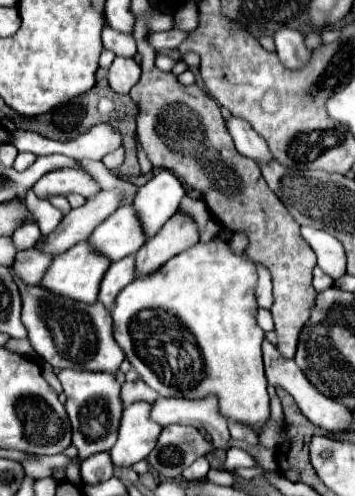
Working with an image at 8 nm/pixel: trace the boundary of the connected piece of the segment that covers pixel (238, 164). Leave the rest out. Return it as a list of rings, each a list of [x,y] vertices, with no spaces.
[[[139,16],[133,36],[143,58],[143,74],[129,94],[139,106],[137,136],[141,146],[147,152],[153,168],[171,170],[185,184],[203,192],[209,212],[219,224],[249,236],[251,244],[245,254],[255,264],[265,266],[273,276],[275,304],[271,314],[275,322],[277,350],[283,358],[293,358],[301,326],[305,324],[305,318],[309,318],[309,306],[313,306],[313,298],[317,294],[311,288],[311,272],[317,266],[317,256],[301,238],[295,218],[265,184],[257,162],[241,156],[235,150],[217,102],[201,86],[183,86],[175,74],[161,72],[155,66],[157,50],[147,42],[149,32],[147,20]]]

